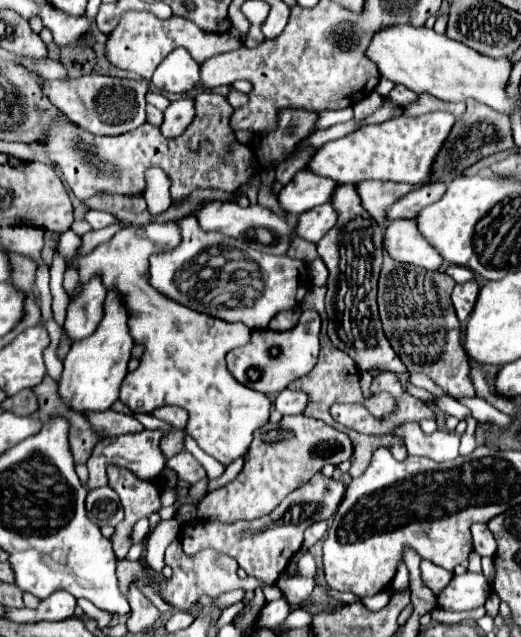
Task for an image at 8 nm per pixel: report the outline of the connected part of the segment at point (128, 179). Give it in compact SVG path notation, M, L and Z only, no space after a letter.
M210 90L200 92L196 100L196 118L188 130L178 138L164 138L160 128L142 124L140 128L120 136L92 136L78 124L50 124L44 150L62 172L64 182L70 186L76 198L88 200L94 194L124 194L134 196L146 190L146 170L162 168L170 178L170 196L180 200L198 188L236 190L246 184L258 170L256 154L248 144L240 144L230 128L230 116L234 112L226 96Z

